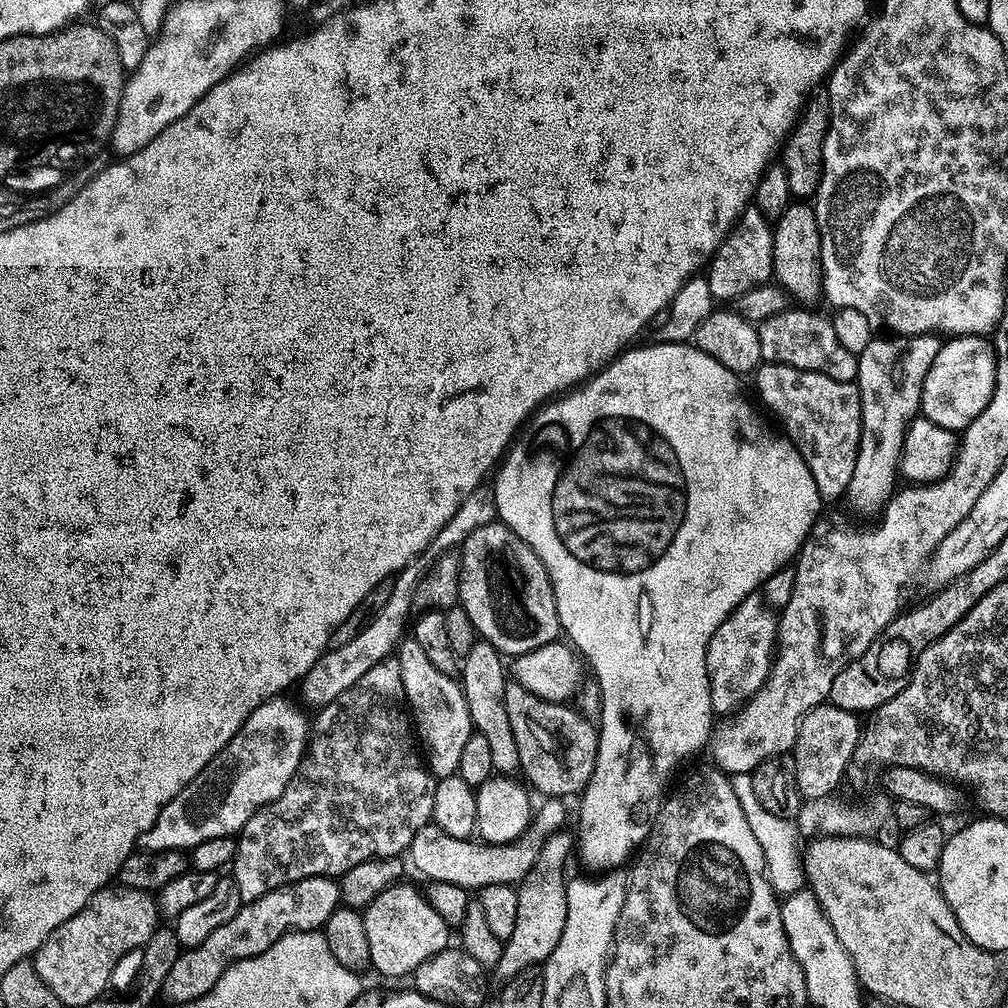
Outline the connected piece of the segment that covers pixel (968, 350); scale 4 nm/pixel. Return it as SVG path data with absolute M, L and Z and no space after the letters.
M958 336L945 339L922 386L920 412L923 419L959 433L968 428L970 422L982 414L982 410L986 410L995 381L996 354L993 345L985 337Z

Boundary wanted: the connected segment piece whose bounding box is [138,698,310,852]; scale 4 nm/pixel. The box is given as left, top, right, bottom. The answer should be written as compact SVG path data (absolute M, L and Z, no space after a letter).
M288 698L267 700L246 718L230 742L158 814L154 826L138 841L141 849L197 848L206 838L236 836L260 808L274 802L286 790L308 747L310 720Z

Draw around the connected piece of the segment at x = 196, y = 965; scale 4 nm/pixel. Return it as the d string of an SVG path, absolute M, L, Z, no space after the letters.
M311 876L289 884L286 888L275 888L257 900L241 903L238 914L234 914L230 922L222 922L222 926L218 926L218 930L214 930L206 942L181 951L174 966L170 966L170 974L166 974L163 999L168 999L176 1006L183 1006L186 1002L202 998L202 994L214 990L218 978L222 978L231 964L270 950L270 946L274 946L274 942L281 940L287 932L323 929L330 914L334 914L341 904L340 885L330 876Z

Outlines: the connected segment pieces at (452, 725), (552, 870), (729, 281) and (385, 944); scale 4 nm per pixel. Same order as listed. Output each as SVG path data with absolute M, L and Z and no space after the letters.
M403 641L397 649L396 659L402 670L404 697L417 737L428 750L426 762L429 771L438 778L455 775L463 747L474 731L463 688L453 677L440 674L416 641Z
M557 830L542 846L534 866L525 874L518 884L518 915L514 925L514 934L504 941L500 965L494 969L495 975L511 978L522 970L540 966L551 957L554 946L558 946L558 938L562 938L562 930L568 917L568 886L564 876L564 859L574 852L574 836Z
M749 206L741 212L740 219L733 224L727 238L716 247L712 259L706 265L706 277L713 301L734 302L740 295L767 285L773 279L773 231L773 225L755 206Z
M405 882L392 884L374 902L370 902L367 908L363 909L362 915L366 926L366 938L370 941L370 954L372 955L372 968L380 971L384 976L408 976L411 977L422 962L426 962L432 956L437 956L439 952L449 947L448 932L450 925L444 921L442 914L430 906L427 895L416 888L411 888Z

